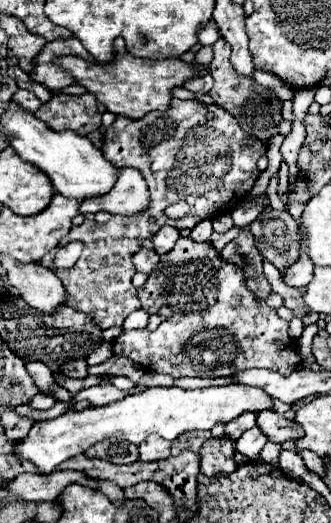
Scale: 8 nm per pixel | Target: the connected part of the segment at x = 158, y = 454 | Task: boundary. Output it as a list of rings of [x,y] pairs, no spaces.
[[[148,435],[140,443],[140,461],[160,461],[170,457],[170,441],[160,439],[160,435]]]

